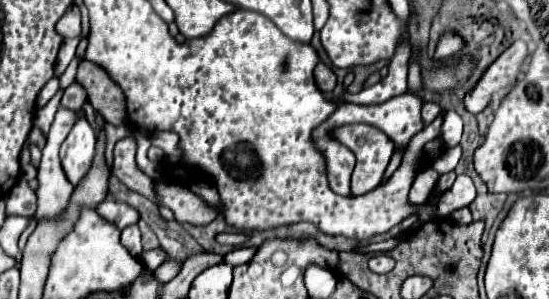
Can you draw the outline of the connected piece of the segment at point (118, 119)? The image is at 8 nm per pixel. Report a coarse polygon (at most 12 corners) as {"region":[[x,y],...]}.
{"region":[[83,59],[77,81],[107,123],[127,119],[125,95],[107,71]]}

